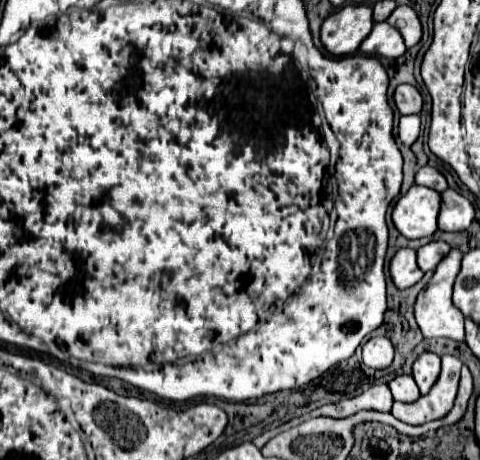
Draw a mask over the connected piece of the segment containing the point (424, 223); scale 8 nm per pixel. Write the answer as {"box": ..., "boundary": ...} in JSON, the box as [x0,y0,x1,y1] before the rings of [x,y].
{"box":[393,186,439,240],"boundary":[[[411,186],[393,208],[395,228],[409,240],[433,236],[437,230],[439,192],[425,186]]]}

